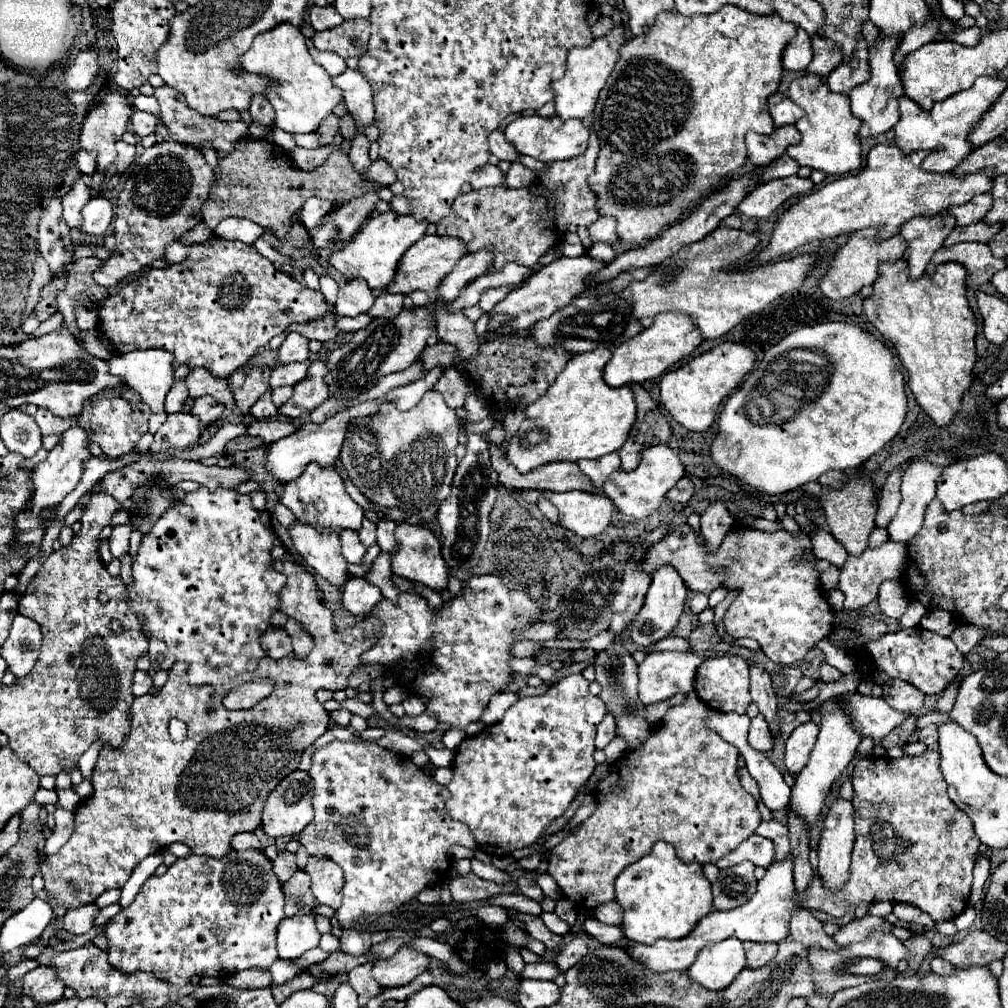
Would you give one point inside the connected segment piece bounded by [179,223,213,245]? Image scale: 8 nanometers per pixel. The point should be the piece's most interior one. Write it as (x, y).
(199, 234)

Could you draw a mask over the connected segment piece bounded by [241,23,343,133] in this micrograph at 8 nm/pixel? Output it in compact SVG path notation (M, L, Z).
M281 23L257 35L251 49L243 53L241 65L247 73L275 81L275 85L265 89L265 95L275 109L275 127L287 133L313 133L317 125L333 113L333 107L343 101L341 89L337 89L329 73L313 61L301 31L291 23Z

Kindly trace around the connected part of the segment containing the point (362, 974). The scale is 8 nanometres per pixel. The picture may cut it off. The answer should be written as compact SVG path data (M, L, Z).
M371 963L359 965L355 969L349 971L349 985L355 987L355 991L359 993L359 1005L363 1007L371 997L381 993L381 987L377 985L377 981L371 975Z

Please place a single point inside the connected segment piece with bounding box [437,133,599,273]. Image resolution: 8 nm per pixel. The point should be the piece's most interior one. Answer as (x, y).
(519, 225)

